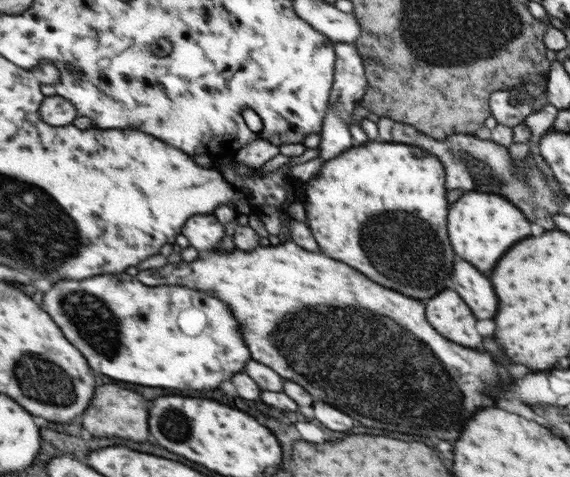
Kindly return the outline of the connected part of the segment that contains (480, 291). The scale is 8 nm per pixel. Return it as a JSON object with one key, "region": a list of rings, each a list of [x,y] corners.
{"region":[[[457,261],[455,273],[451,273],[449,281],[451,289],[455,289],[455,293],[459,293],[459,297],[463,297],[467,305],[471,305],[471,309],[475,309],[475,317],[479,319],[493,317],[497,299],[493,295],[491,283],[473,265],[469,265],[467,261]]]}

